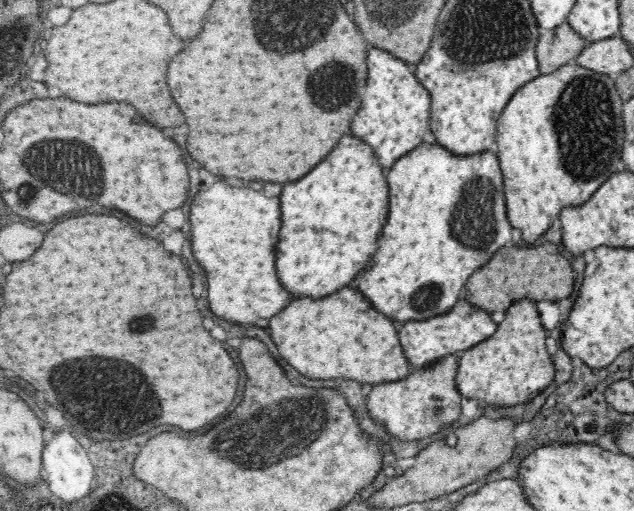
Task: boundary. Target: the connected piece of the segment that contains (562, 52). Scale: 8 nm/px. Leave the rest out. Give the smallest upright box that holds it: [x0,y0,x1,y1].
[536,19,588,73]

